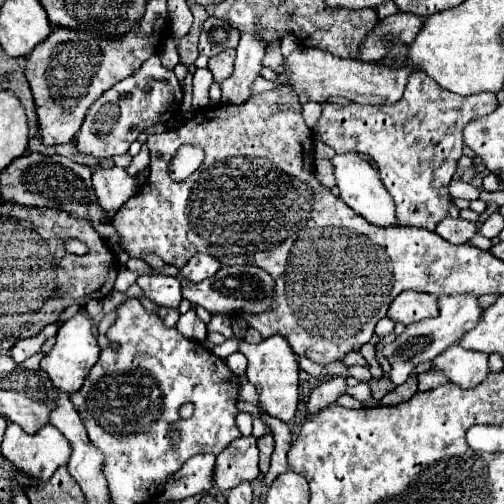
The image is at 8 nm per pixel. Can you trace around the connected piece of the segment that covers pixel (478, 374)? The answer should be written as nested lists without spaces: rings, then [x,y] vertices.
[[[458,345],[448,347],[442,355],[438,355],[432,361],[432,367],[444,371],[444,375],[450,379],[450,383],[460,385],[462,389],[476,387],[490,373],[486,353],[466,351],[466,349],[458,347]]]

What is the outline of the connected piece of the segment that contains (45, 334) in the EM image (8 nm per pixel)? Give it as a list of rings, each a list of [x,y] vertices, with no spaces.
[[[56,321],[56,323],[50,323],[48,327],[44,327],[44,331],[42,331],[40,335],[18,341],[18,343],[10,349],[10,357],[20,365],[22,361],[26,361],[28,357],[32,357],[34,353],[40,353],[42,345],[44,345],[46,341],[50,341],[50,339],[56,335],[56,331],[58,331],[58,321]]]

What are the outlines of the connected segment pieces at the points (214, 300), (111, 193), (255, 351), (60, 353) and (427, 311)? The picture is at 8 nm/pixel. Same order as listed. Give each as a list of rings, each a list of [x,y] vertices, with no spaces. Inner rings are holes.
[[[234,265],[234,267],[222,267],[218,273],[206,281],[192,283],[182,273],[178,273],[178,279],[182,279],[182,297],[188,299],[194,305],[204,307],[210,313],[234,313],[234,311],[248,311],[248,313],[262,313],[270,307],[270,301],[274,297],[274,281],[272,277],[254,265]]]
[[[122,167],[96,169],[92,173],[92,185],[98,205],[104,211],[102,223],[108,223],[108,219],[136,193],[136,179],[132,179]]]
[[[270,337],[258,345],[242,343],[242,353],[248,359],[248,381],[256,387],[260,405],[270,417],[288,423],[298,407],[298,365],[296,355],[290,351],[290,345],[284,337]]]
[[[78,313],[74,317],[70,317],[58,331],[56,335],[56,343],[54,347],[42,357],[40,361],[40,367],[50,375],[54,387],[58,387],[60,391],[64,393],[74,393],[82,387],[88,371],[96,365],[98,361],[98,355],[100,355],[100,349],[98,349],[98,343],[96,343],[96,337],[92,335],[92,325],[90,325],[90,317],[84,315],[84,313]]]
[[[402,291],[390,305],[388,317],[394,321],[400,321],[404,325],[428,319],[428,317],[438,317],[438,297],[430,293],[420,293],[420,291]]]

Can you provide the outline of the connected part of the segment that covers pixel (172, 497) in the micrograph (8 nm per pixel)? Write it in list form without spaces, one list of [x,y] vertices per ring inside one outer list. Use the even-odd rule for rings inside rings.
[[[196,455],[190,459],[166,487],[162,487],[162,495],[158,497],[162,503],[166,501],[182,501],[186,497],[198,495],[206,489],[212,489],[212,471],[216,457],[214,455]]]

